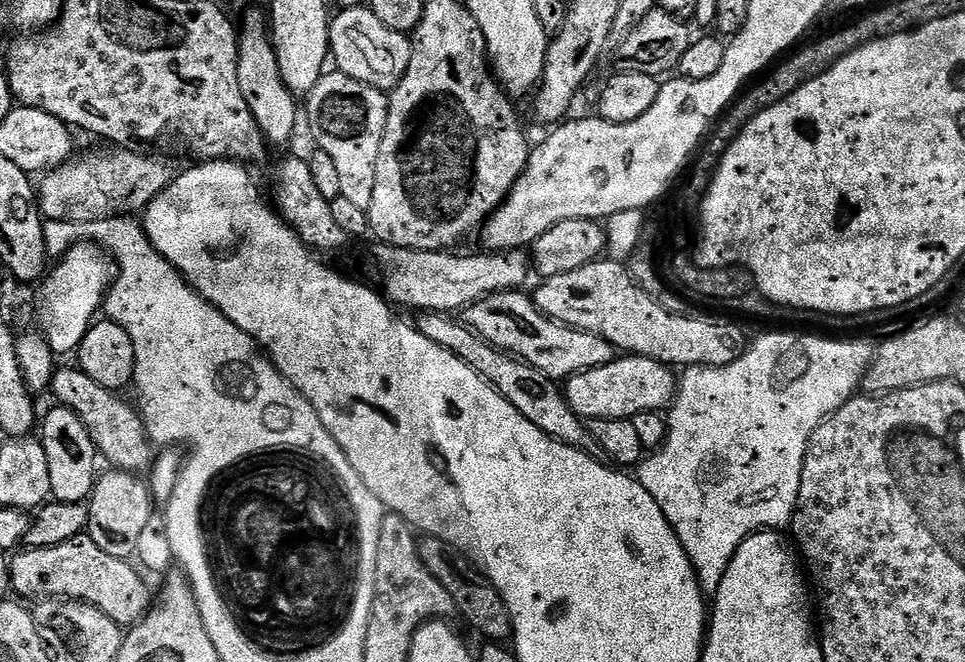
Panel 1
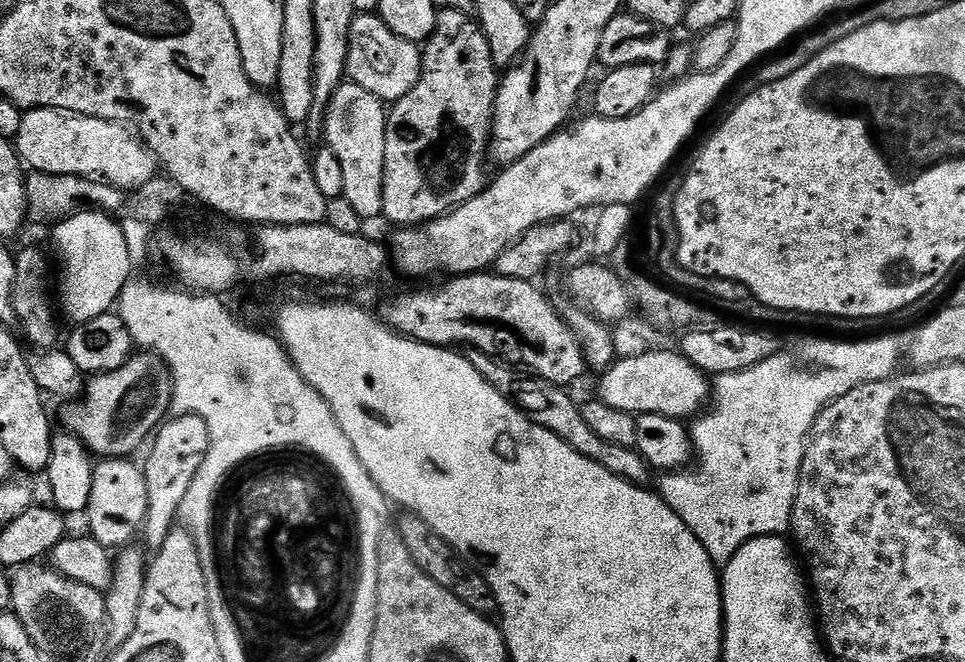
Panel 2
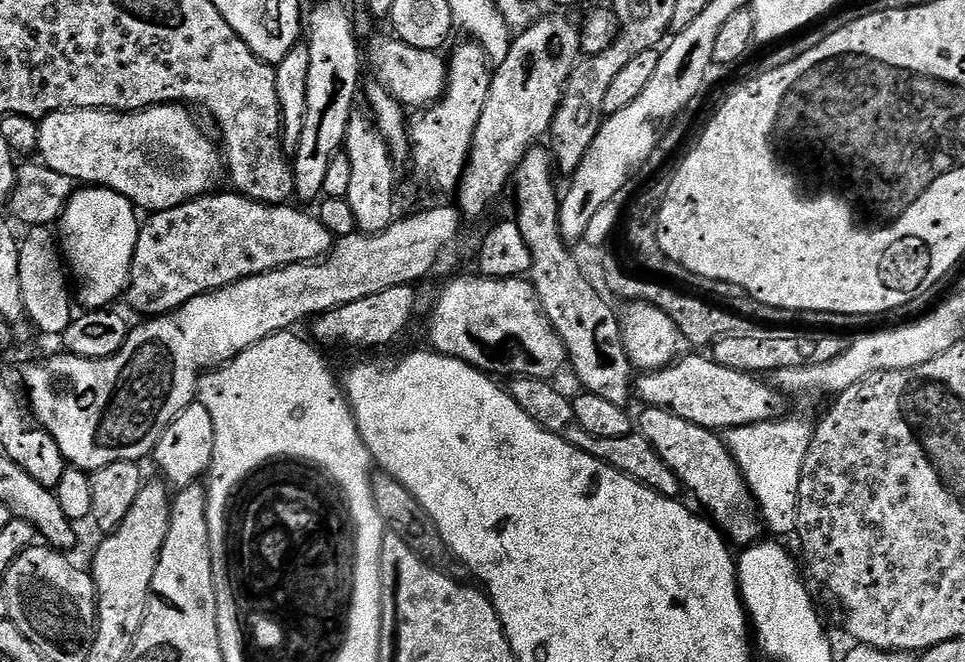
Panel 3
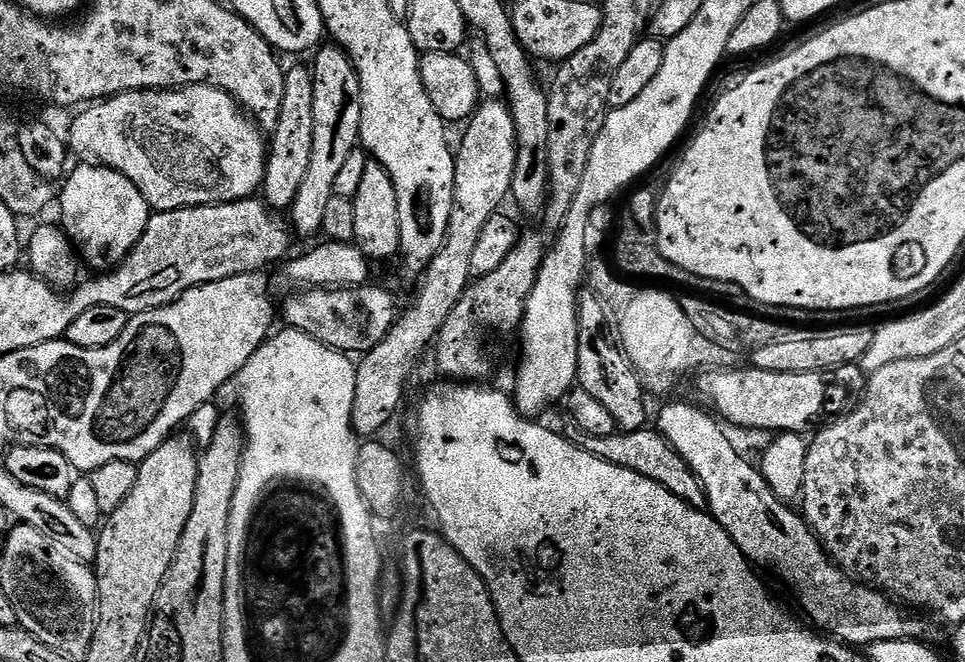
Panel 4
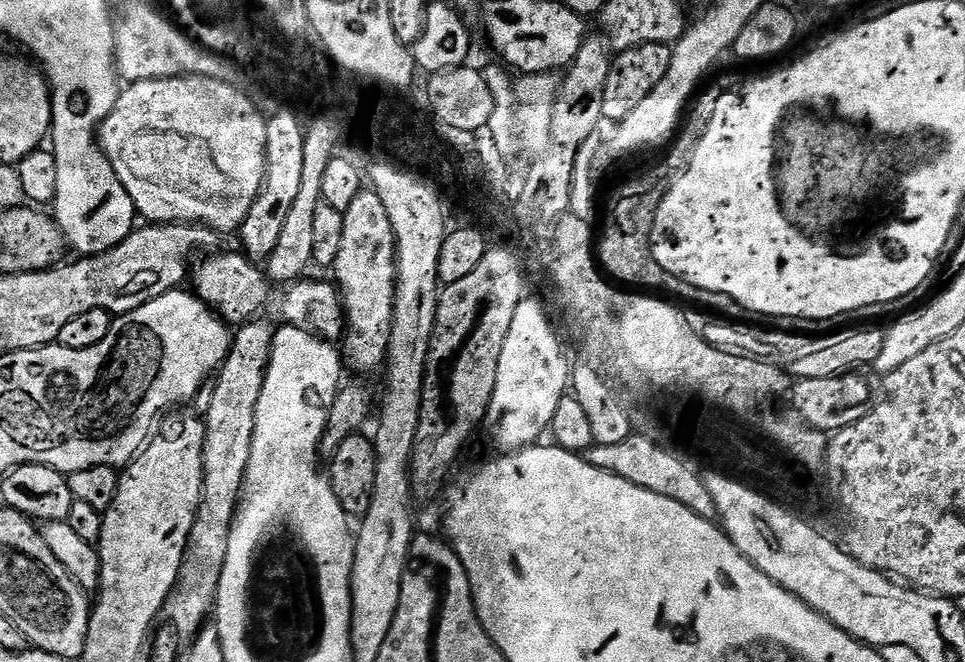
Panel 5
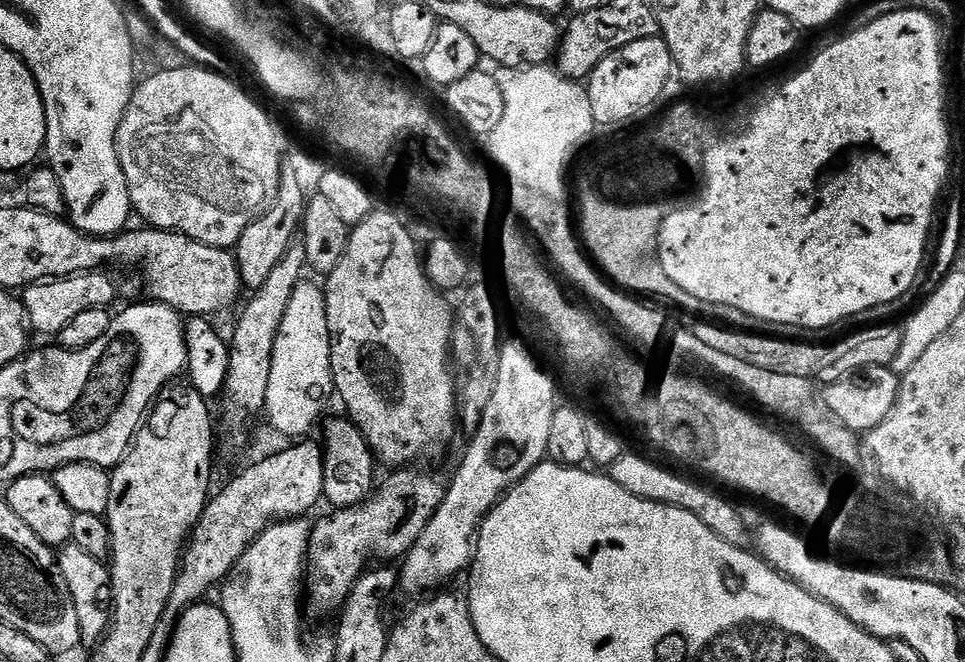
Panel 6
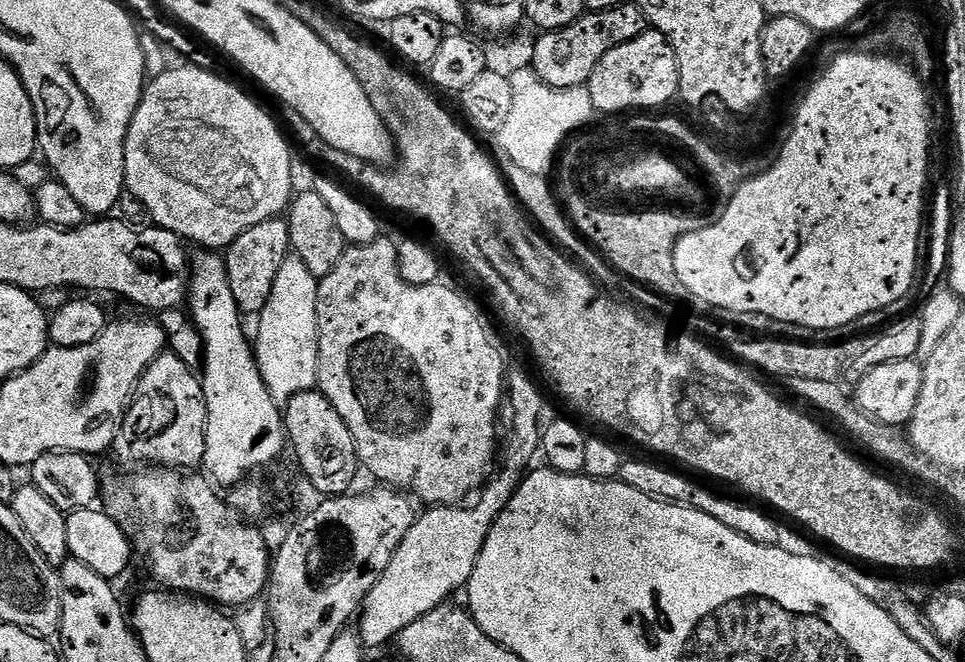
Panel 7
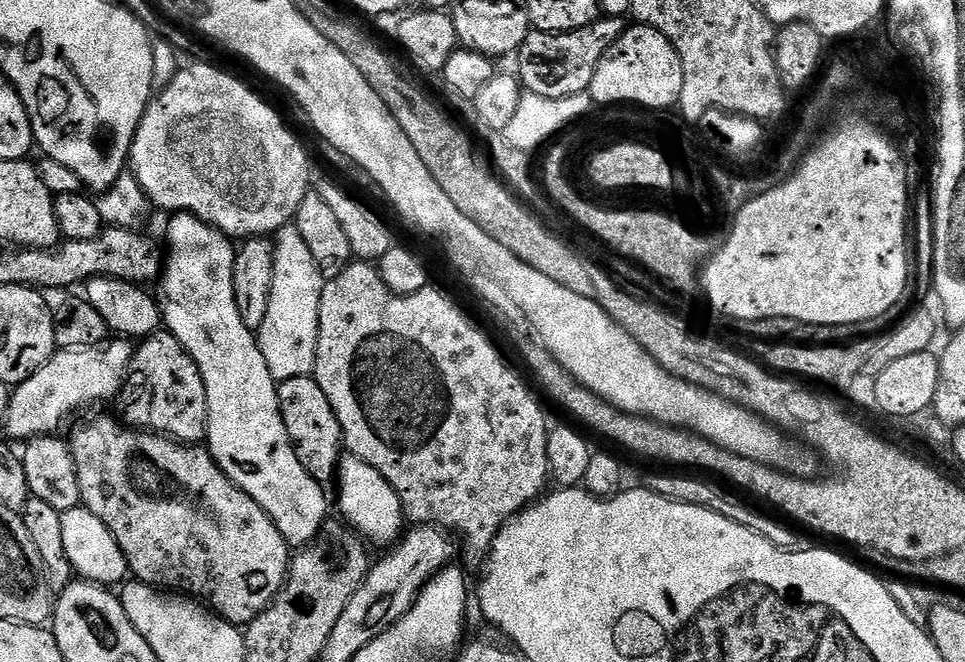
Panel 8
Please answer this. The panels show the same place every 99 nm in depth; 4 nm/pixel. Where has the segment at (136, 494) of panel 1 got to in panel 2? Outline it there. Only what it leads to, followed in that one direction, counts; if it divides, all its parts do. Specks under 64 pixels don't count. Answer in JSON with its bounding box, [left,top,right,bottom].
[86,458,147,550]

